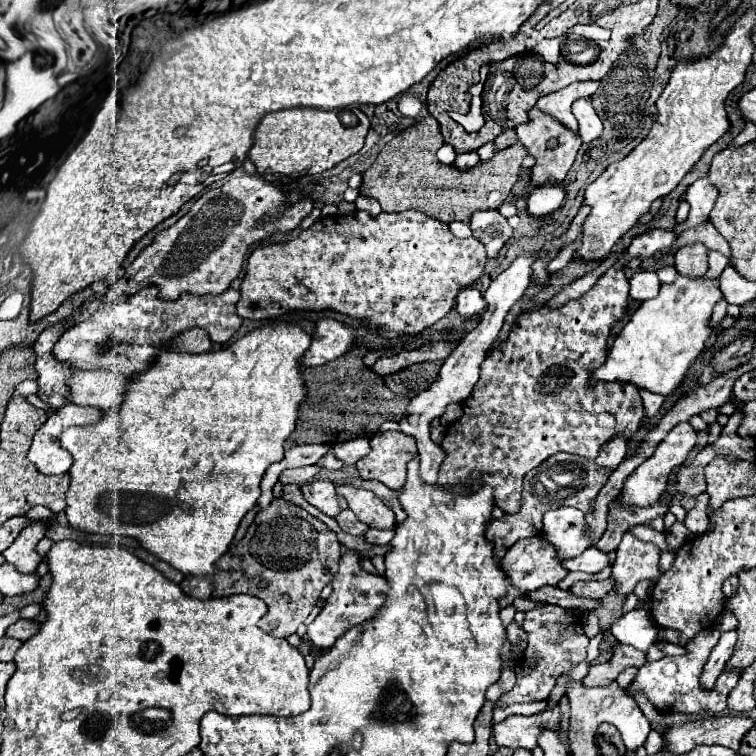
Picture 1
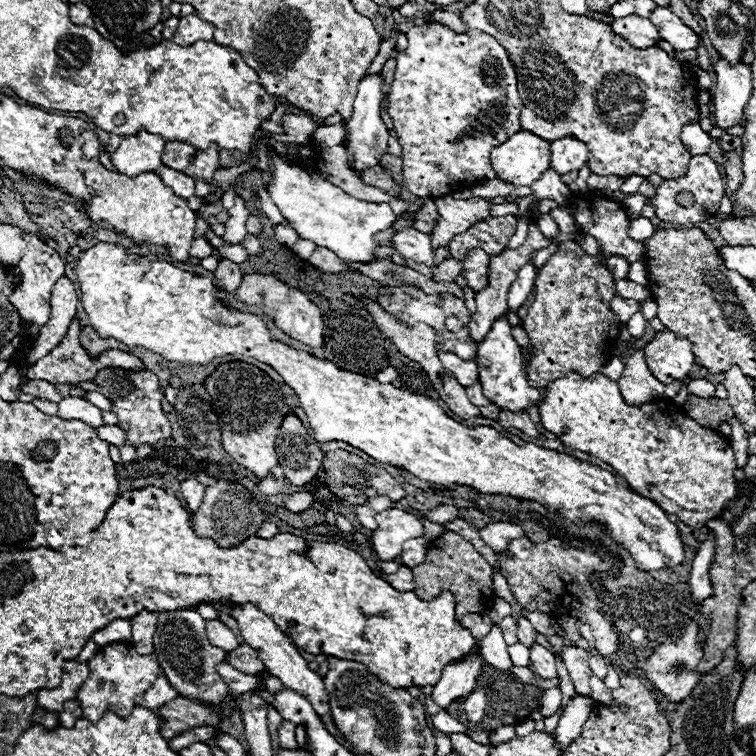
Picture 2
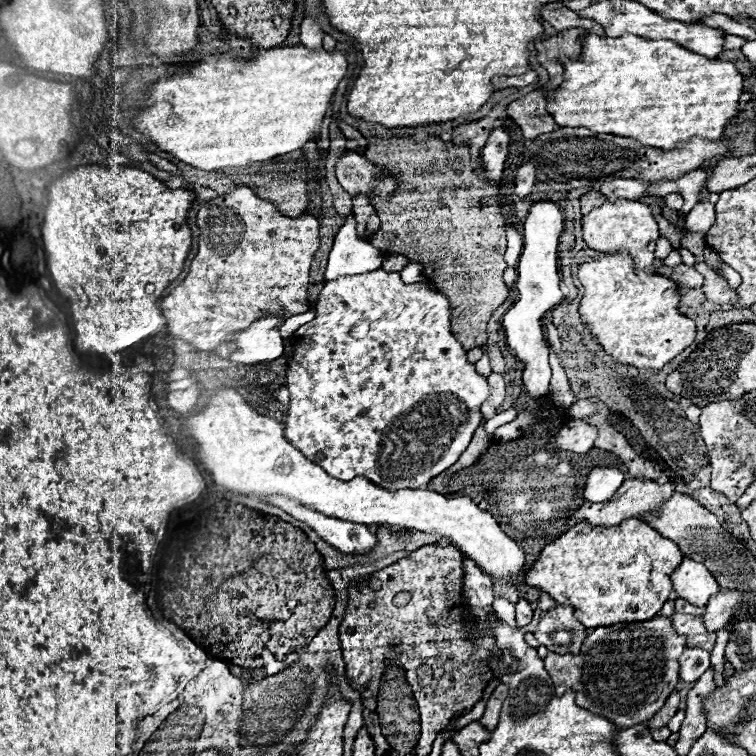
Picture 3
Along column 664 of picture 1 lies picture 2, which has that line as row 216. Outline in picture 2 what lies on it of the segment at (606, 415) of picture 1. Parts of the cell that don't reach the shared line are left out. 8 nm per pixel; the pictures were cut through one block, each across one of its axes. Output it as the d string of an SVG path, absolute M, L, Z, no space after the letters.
M236 196L236 204L232 208L232 214L230 214L228 222L226 222L226 232L224 232L222 240L228 242L228 244L242 242L244 236L246 236L246 220L248 220L248 216L250 216L250 212L246 210L244 200L240 196Z

